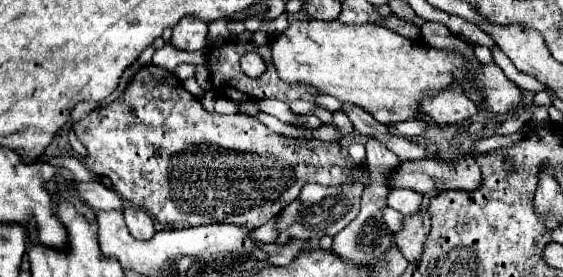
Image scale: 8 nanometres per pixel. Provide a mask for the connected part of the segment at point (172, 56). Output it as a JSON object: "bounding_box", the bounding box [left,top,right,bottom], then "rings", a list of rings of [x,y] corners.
{"bounding_box":[153,43,207,71],"rings":[[[165,43],[161,49],[155,51],[153,55],[153,63],[155,65],[163,65],[165,69],[173,71],[177,65],[181,63],[195,63],[195,65],[203,65],[205,63],[205,53],[207,49],[199,49],[199,51],[183,51],[183,49],[173,49],[171,43]]]}

